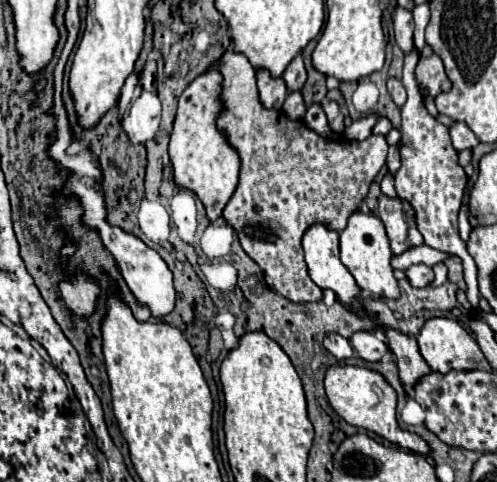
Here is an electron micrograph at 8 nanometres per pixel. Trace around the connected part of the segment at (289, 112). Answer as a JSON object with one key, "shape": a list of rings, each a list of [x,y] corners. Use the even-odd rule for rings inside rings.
{"shape":[[[290,93],[290,95],[286,97],[286,101],[284,101],[282,111],[284,111],[286,117],[292,117],[294,121],[296,121],[296,119],[302,119],[304,113],[306,113],[306,105],[304,105],[302,95],[300,95],[300,93]]]}

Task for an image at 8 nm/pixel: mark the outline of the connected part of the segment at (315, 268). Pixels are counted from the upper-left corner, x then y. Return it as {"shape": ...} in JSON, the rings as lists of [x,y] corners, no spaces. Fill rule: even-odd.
{"shape":[[[316,223],[312,225],[302,239],[302,247],[304,247],[304,255],[306,255],[306,265],[308,265],[308,275],[310,279],[320,287],[320,289],[332,289],[336,293],[336,297],[340,299],[342,305],[348,305],[348,309],[352,309],[352,313],[360,313],[360,317],[368,315],[372,321],[376,321],[376,315],[368,313],[362,305],[360,293],[362,289],[356,285],[354,277],[348,273],[348,269],[344,269],[344,263],[340,261],[340,245],[338,245],[338,233],[330,231],[326,225]]]}

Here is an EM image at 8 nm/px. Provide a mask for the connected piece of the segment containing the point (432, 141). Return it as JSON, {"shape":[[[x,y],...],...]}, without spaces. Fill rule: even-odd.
{"shape":[[[418,49],[412,51],[404,59],[404,75],[402,85],[408,91],[408,99],[402,107],[402,141],[400,141],[400,161],[402,167],[396,173],[396,193],[400,199],[408,201],[416,213],[418,231],[424,237],[424,243],[444,251],[454,253],[464,263],[464,281],[466,281],[466,297],[472,309],[478,309],[478,269],[472,261],[472,255],[466,251],[466,243],[458,235],[458,213],[462,205],[462,195],[466,187],[466,173],[458,165],[458,153],[450,143],[448,129],[438,123],[422,105],[422,95],[418,91],[418,83],[414,79],[414,67],[418,63]]]}

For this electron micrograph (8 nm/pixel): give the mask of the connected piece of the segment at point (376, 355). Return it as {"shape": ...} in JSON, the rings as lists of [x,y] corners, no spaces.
{"shape":[[[368,331],[354,333],[354,335],[350,337],[350,343],[352,343],[352,349],[354,349],[364,361],[380,361],[382,353],[388,349],[382,339],[378,339],[376,335],[372,335],[372,333],[368,333]]]}

